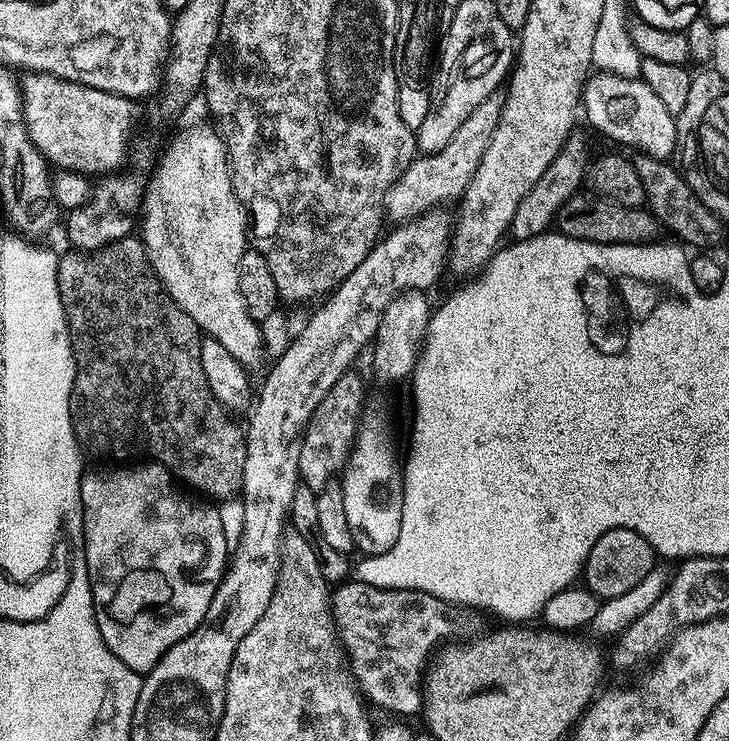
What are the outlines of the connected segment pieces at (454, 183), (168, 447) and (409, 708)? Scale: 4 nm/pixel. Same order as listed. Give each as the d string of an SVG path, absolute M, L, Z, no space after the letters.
M499 95L486 98L486 102L482 102L482 106L478 106L478 110L474 110L474 114L470 114L462 126L458 126L458 134L454 134L454 138L450 138L442 150L429 152L413 160L388 192L387 219L408 222L426 212L439 209L447 200L459 201L470 178L474 178L474 170L478 170L478 162L482 162L482 154L486 154L486 146L490 146L490 138L498 126L501 107Z
M135 235L127 236L125 240L119 240L117 244L111 244L100 252L81 252L79 250L68 250L65 256L59 257L58 266L58 290L64 303L64 317L68 323L69 338L72 343L72 353L76 359L76 377L72 387L72 424L76 428L76 439L79 440L81 449L85 453L93 452L101 456L104 462L128 462L133 458L143 458L148 462L155 462L169 469L177 481L189 484L189 489L197 488L205 497L216 502L233 499L243 489L244 467L246 466L246 450L248 442L243 427L235 424L233 417L220 405L218 398L210 390L206 382L206 373L202 371L202 350L200 342L202 333L200 327L186 314L174 298L162 286L162 282L152 269L152 263L148 261L148 255L144 249L143 239Z
M344 582L337 588L340 589L337 592L335 589L330 596L332 617L336 619L338 640L344 646L346 664L356 681L357 689L369 705L377 704L388 712L397 712L400 718L408 718L404 716L412 716L415 712L417 715L421 711L422 673L429 667L433 653L449 642L475 637L481 631L482 616L479 611L434 598L434 594L405 588L375 588L359 582Z

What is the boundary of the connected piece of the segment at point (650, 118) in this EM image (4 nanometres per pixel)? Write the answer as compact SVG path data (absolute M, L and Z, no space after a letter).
M602 71L589 75L588 81L584 84L582 116L583 119L584 116L588 119L590 127L605 132L614 143L637 148L635 151L645 156L671 161L677 151L676 117L670 114L670 110L666 110L666 106L662 106L662 101L654 94L654 90L650 90L650 86L646 86L646 82L642 79L631 80Z

